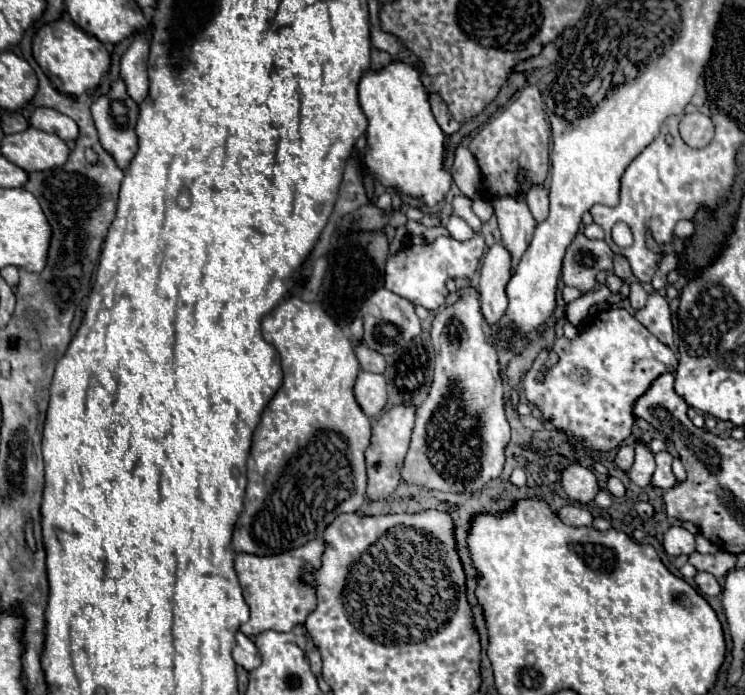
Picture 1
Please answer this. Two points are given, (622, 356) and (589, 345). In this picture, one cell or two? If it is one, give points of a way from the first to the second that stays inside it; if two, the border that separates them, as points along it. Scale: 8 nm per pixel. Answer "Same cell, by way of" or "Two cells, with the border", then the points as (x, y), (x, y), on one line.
Same cell, by way of (606, 348)

